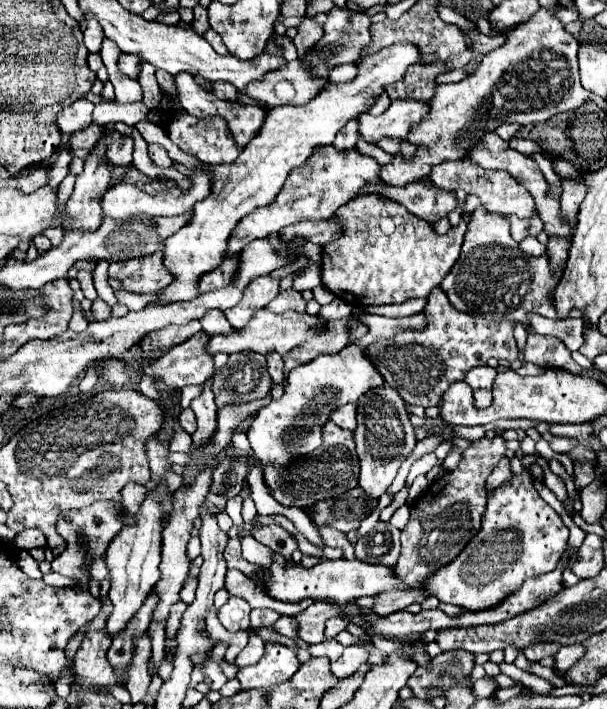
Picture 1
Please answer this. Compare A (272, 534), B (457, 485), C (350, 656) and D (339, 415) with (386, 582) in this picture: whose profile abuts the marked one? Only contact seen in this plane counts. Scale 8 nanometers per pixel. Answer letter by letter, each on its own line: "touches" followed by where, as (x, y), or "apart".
A: touches (283, 557)
B: touches (395, 589)
C: apart
D: apart

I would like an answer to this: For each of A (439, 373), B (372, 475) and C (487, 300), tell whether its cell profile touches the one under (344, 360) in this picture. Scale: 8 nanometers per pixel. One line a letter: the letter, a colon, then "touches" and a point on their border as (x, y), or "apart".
A: touches (391, 338)
B: touches (368, 391)
C: apart

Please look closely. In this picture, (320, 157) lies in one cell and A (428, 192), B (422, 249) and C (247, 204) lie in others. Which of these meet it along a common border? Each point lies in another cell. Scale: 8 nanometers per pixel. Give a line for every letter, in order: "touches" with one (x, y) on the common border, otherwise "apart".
A: touches (372, 182)
B: touches (346, 203)
C: touches (275, 198)

